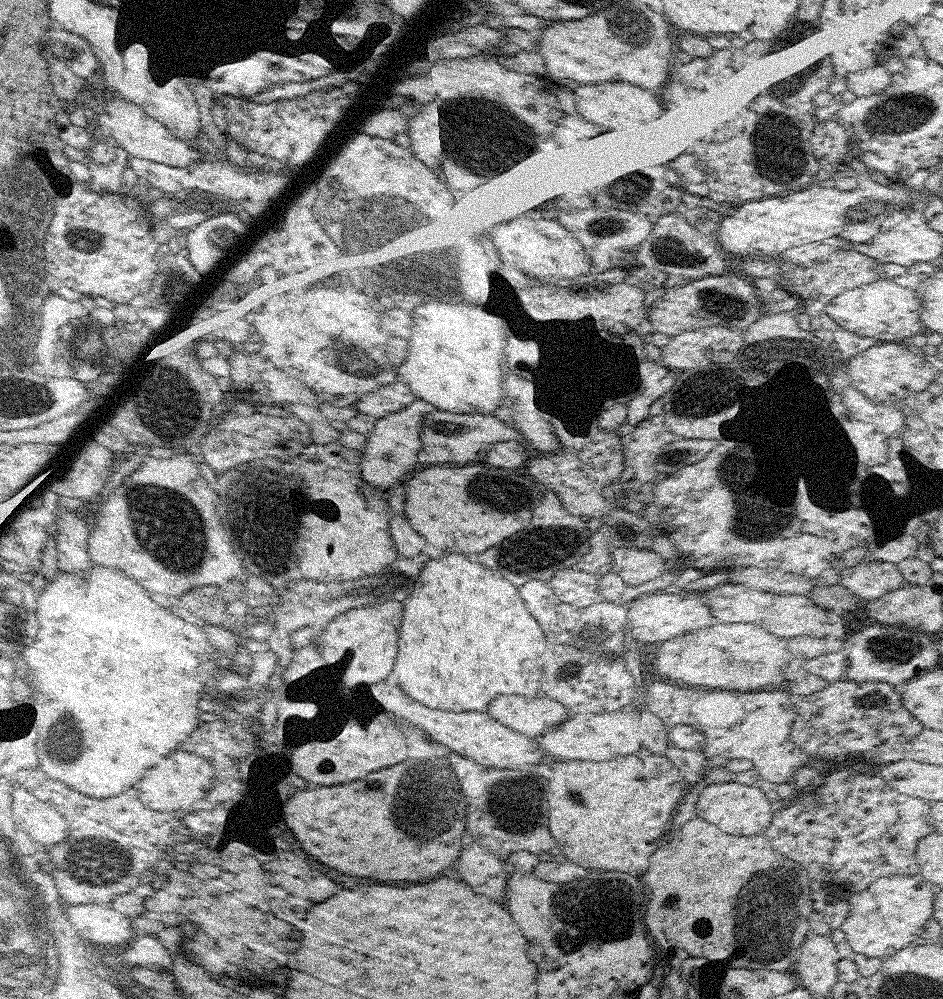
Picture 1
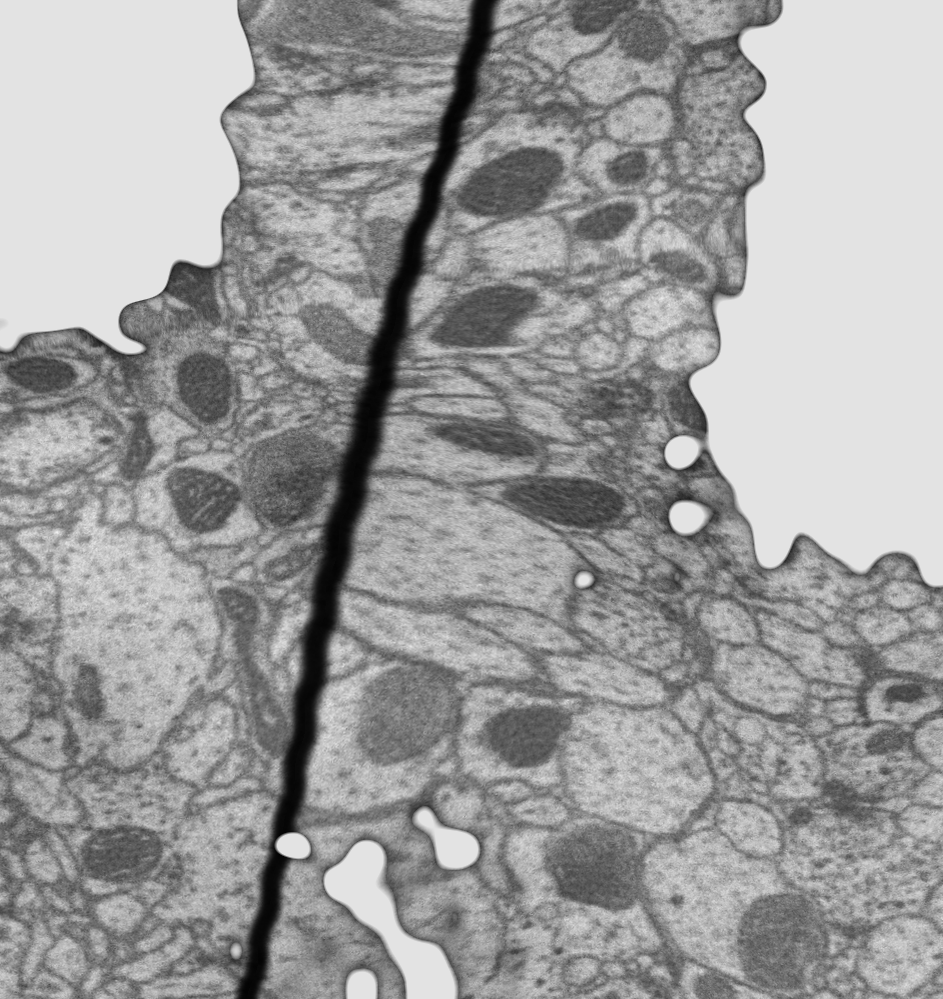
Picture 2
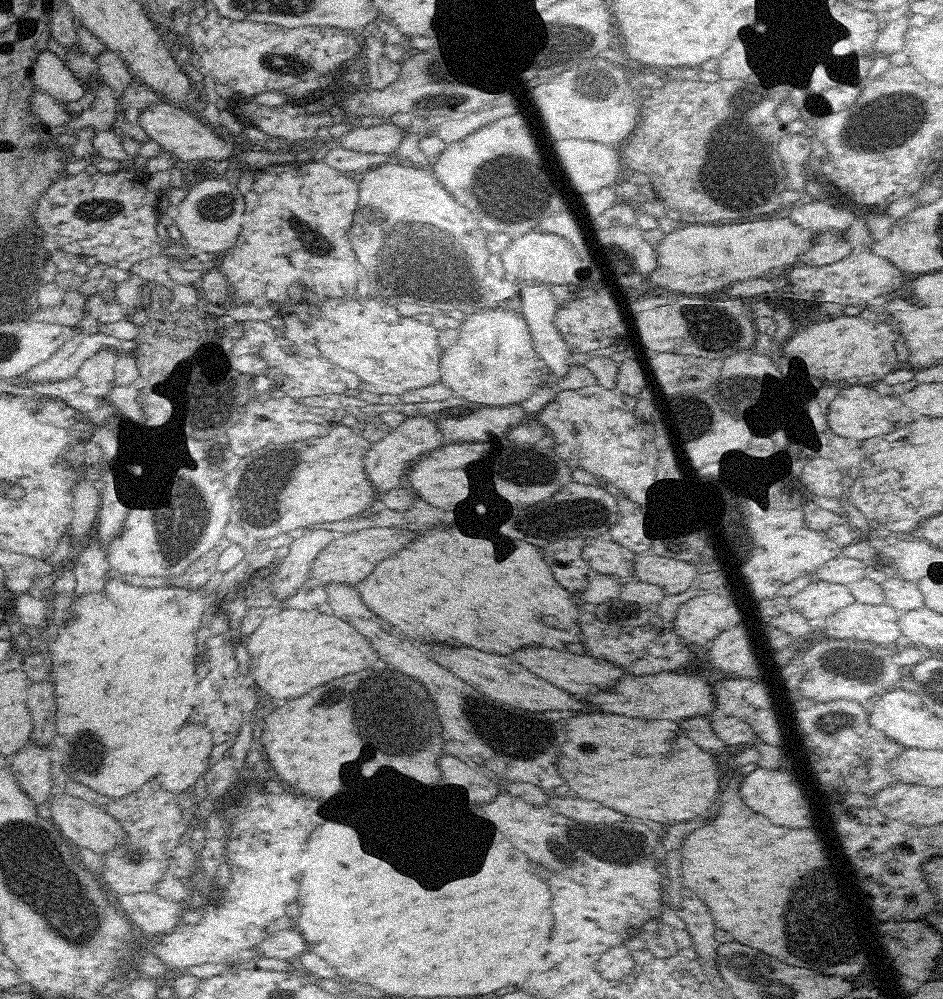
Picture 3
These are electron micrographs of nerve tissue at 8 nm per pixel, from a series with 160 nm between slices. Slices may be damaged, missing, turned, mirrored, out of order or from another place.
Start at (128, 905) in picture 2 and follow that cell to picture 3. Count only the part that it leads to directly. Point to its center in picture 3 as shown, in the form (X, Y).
(157, 916)

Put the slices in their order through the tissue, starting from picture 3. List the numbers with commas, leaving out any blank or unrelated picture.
3, 1, 2

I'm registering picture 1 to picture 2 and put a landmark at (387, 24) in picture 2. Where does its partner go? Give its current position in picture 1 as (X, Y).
(368, 3)

